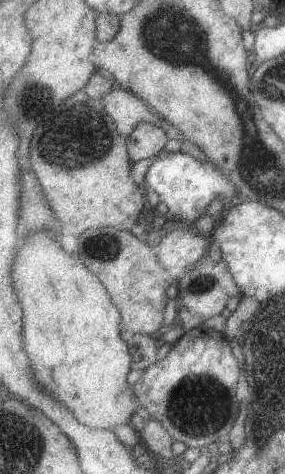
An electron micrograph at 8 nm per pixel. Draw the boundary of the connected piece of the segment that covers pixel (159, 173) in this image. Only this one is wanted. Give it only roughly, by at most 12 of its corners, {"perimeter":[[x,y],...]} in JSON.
{"perimeter":[[167,152],[146,173],[169,213],[195,223],[239,200],[211,161]]}

